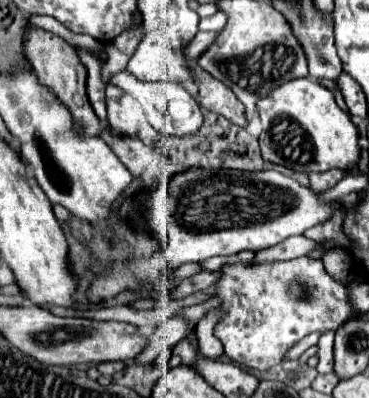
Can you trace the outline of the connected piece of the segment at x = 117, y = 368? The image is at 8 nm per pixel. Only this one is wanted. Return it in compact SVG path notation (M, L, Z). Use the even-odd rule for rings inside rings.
M102 362L98 364L98 370L102 376L114 376L124 370L124 362Z

